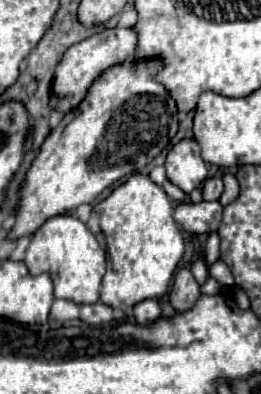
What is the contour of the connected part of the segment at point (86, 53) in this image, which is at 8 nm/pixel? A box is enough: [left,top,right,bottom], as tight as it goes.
[50,28,136,112]

